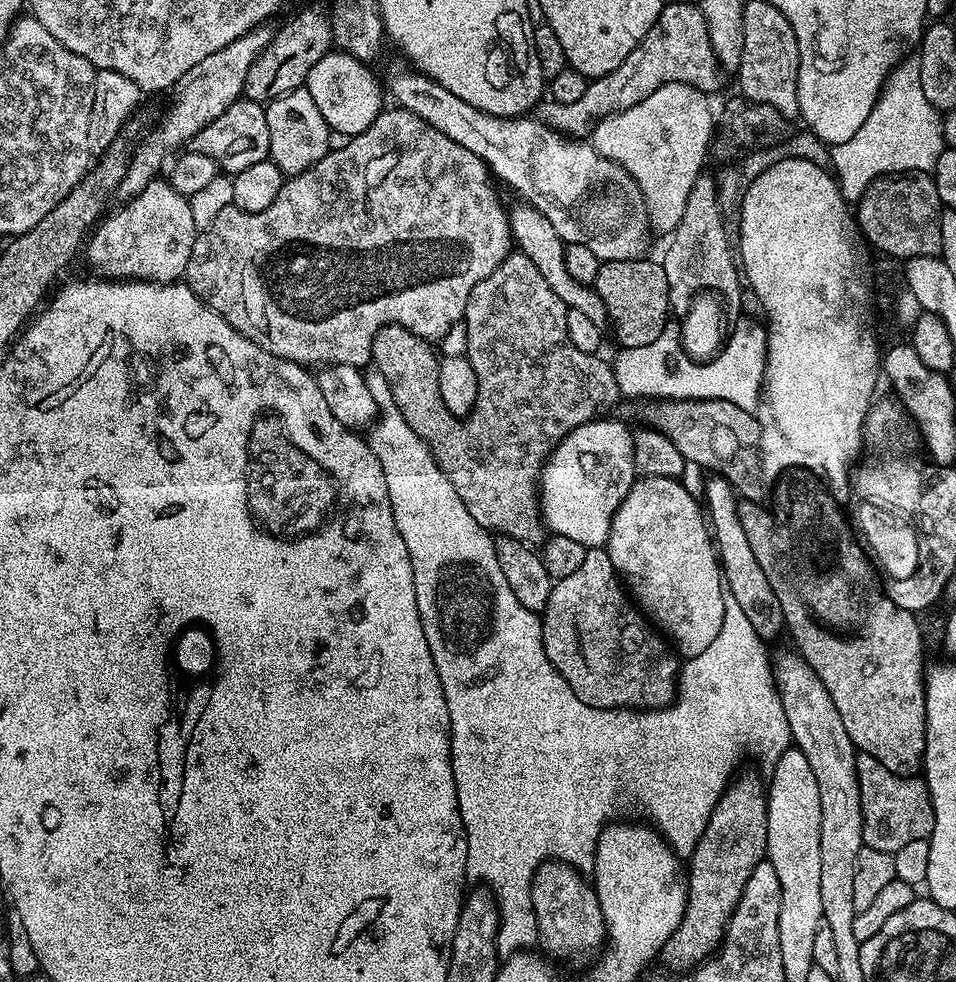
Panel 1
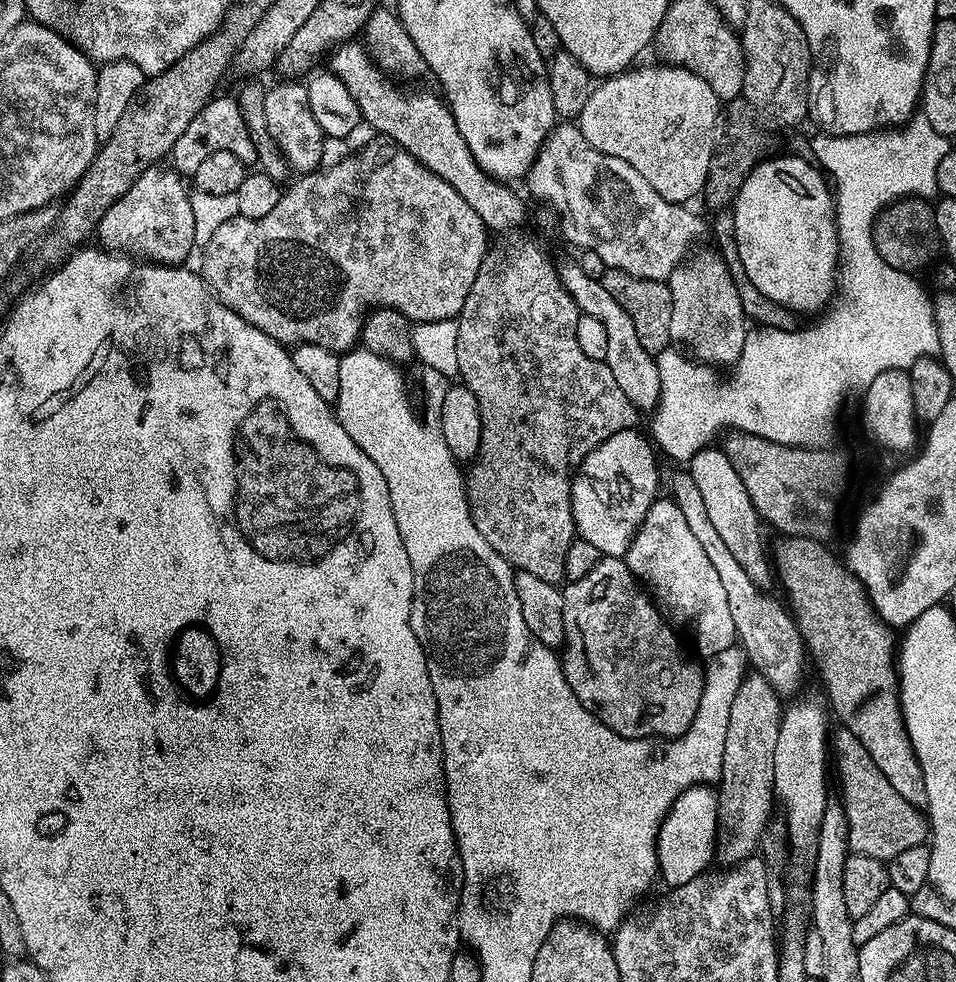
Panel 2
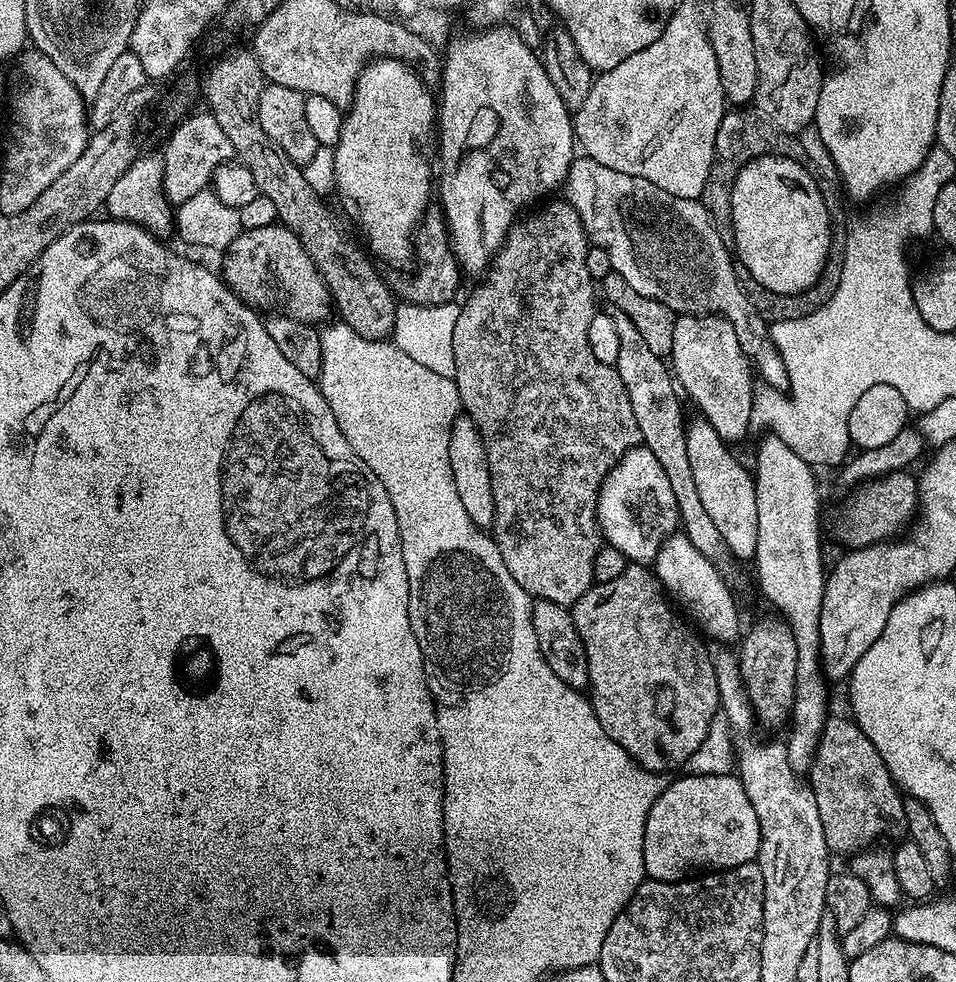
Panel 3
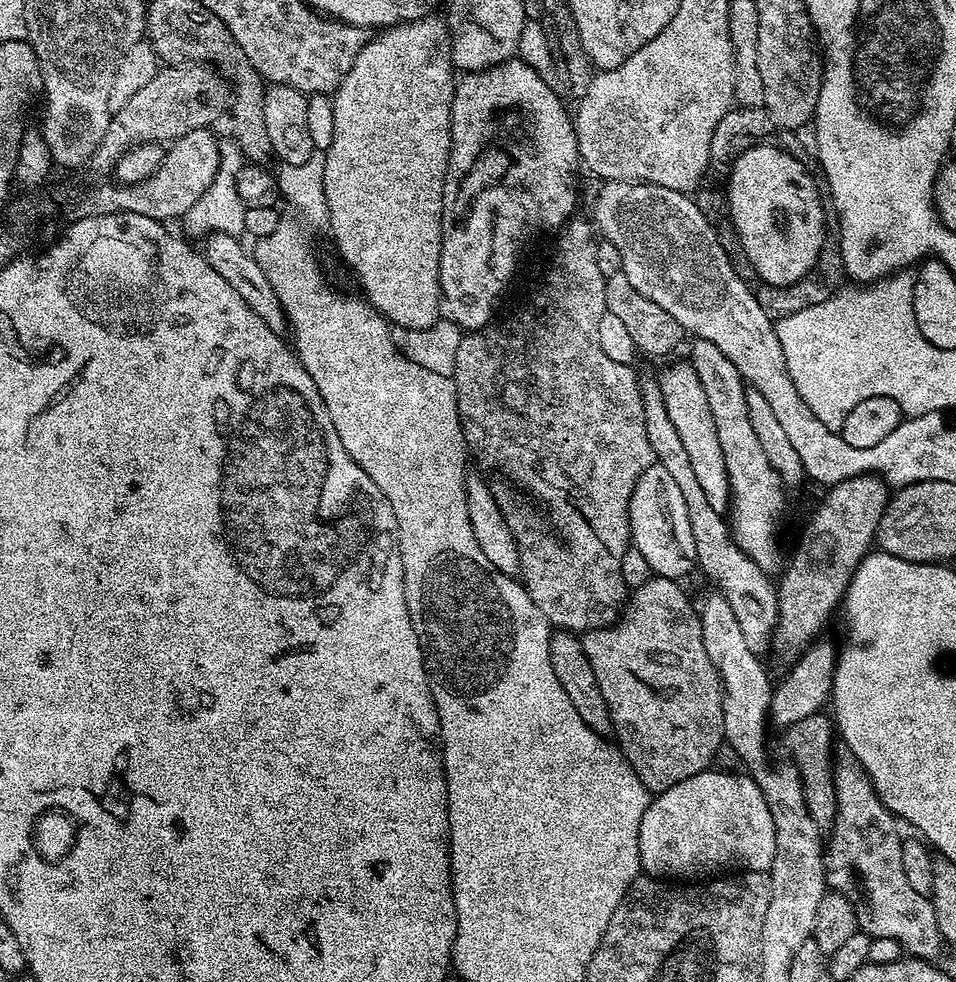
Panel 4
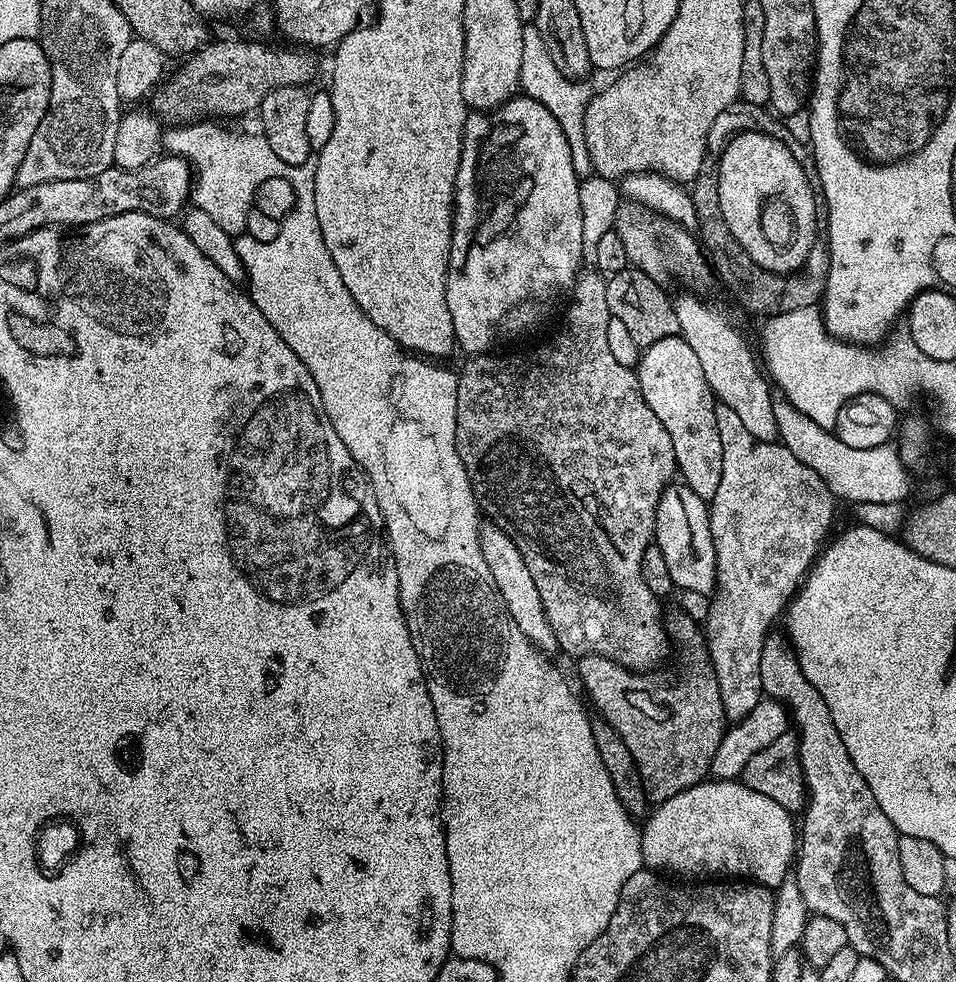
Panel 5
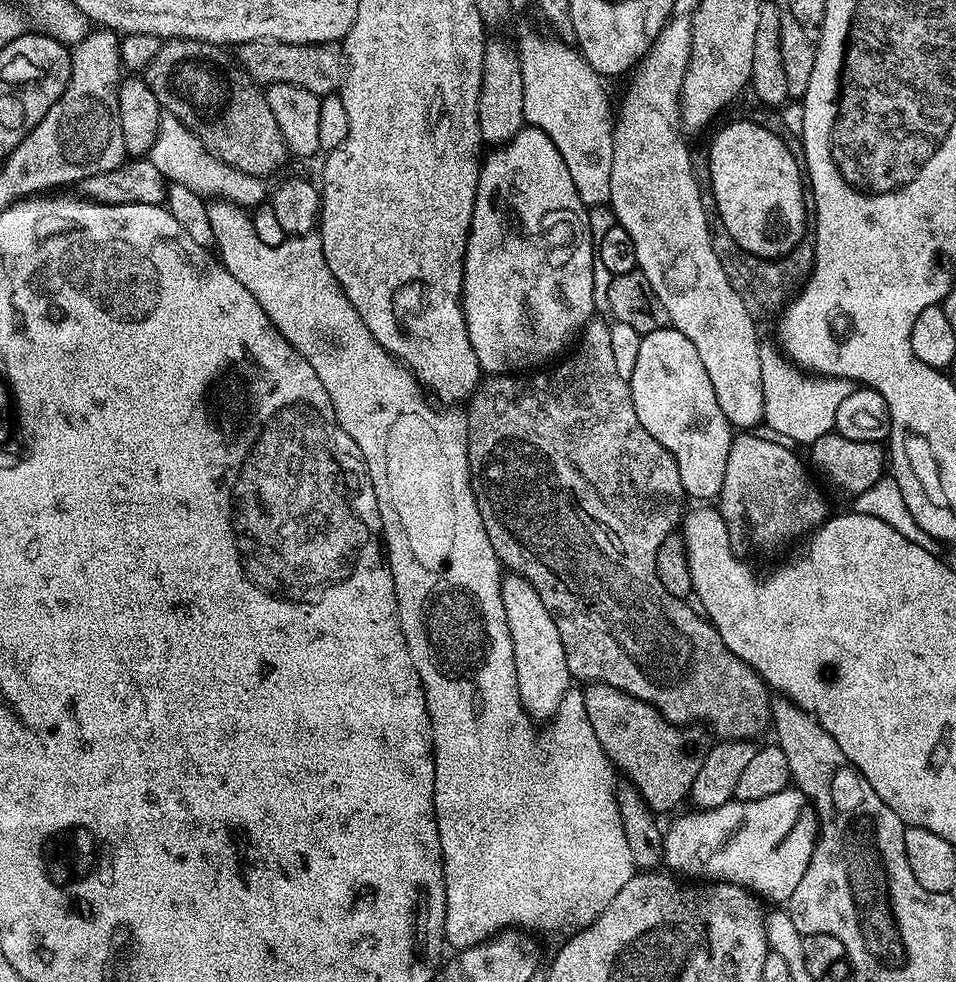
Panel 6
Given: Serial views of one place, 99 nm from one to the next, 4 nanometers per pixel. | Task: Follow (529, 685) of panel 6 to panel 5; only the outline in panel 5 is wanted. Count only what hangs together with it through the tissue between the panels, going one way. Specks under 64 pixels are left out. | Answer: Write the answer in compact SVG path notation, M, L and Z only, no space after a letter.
M491 522L481 523L480 545L482 546L482 558L490 569L490 578L494 578L494 586L514 622L518 622L518 630L526 634L526 638L536 648L545 654L552 654L557 651L554 630L550 630L550 622L542 610L542 597L538 595L538 586L534 586L534 578L530 578L530 570L522 554L518 554L518 546L506 534L506 530L499 528Z

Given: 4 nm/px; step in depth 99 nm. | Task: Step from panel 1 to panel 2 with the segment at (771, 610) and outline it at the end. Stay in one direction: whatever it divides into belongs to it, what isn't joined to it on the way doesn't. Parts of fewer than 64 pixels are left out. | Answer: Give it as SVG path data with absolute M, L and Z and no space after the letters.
M705 446L694 453L692 459L687 461L686 470L694 478L694 482L698 482L698 491L702 493L702 503L706 505L710 523L718 529L718 535L725 540L726 547L733 552L742 570L750 574L750 582L754 582L765 590L771 589L772 580L774 584L774 568L770 563L769 553L768 556L764 553L764 536L760 533L760 527L762 527L760 516L756 512L754 502L750 502L750 494L746 494L746 486L742 486L742 478L738 478L738 470L734 470L730 458L726 458L726 454L719 447L712 447Z

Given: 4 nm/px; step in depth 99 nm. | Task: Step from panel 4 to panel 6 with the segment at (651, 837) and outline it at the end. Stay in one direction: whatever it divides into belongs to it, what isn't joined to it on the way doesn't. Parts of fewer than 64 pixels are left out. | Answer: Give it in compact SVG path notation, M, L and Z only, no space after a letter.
M789 786L770 798L754 802L733 798L717 808L691 811L663 833L663 863L669 864L673 873L736 884L765 901L786 902L794 894L816 849L816 808L806 793Z

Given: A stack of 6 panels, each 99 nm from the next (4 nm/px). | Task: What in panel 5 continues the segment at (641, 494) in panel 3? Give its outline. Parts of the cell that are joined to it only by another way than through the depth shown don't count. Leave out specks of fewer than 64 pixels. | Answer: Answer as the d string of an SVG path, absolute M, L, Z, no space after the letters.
M673 482L660 495L656 507L655 547L662 550L670 578L677 589L711 593L716 586L716 555L708 521L709 505L683 482Z

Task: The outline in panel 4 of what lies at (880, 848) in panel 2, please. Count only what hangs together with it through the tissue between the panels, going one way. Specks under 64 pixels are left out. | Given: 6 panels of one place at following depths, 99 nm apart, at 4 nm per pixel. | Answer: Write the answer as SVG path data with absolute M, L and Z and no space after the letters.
M823 711L815 712L810 718L802 718L802 722L794 722L789 728L783 729L784 748L792 752L791 763L795 764L800 781L804 787L806 806L810 810L810 818L821 830L831 829L836 817L836 787L832 781L834 756L832 760L832 736L834 740L834 724L824 717Z

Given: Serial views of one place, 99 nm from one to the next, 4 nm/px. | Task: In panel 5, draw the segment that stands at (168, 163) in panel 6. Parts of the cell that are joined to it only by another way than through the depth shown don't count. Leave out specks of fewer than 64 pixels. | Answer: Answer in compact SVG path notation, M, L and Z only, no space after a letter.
M193 122L177 124L164 132L163 151L168 154L189 154L194 165L194 183L190 193L191 203L198 210L210 214L222 230L229 232L233 238L244 232L246 218L256 202L256 191L266 178L290 177L297 186L312 183L314 171L311 163L287 164L270 150L270 142L262 134L243 136L240 132L227 132L219 128L216 122Z

